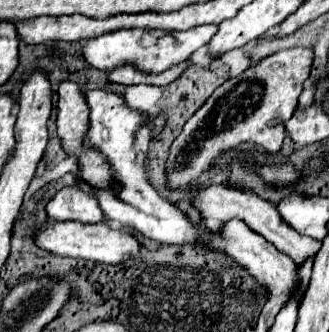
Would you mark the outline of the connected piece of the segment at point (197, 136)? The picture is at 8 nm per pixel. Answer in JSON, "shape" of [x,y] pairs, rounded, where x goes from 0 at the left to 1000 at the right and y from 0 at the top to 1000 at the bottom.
{"shape":[[[891,142],[842,154],[781,196],[757,202],[745,220],[690,238],[623,316],[562,370],[550,407],[526,425],[508,479],[508,539],[514,563],[544,569],[581,539],[599,539],[611,515],[635,509],[653,473],[678,449],[720,443],[726,431],[787,431],[812,461],[842,461],[860,437],[866,377],[848,370],[818,383],[824,358],[872,364],[903,328],[903,298],[915,286],[921,250],[939,232],[951,196],[945,142]]]}

